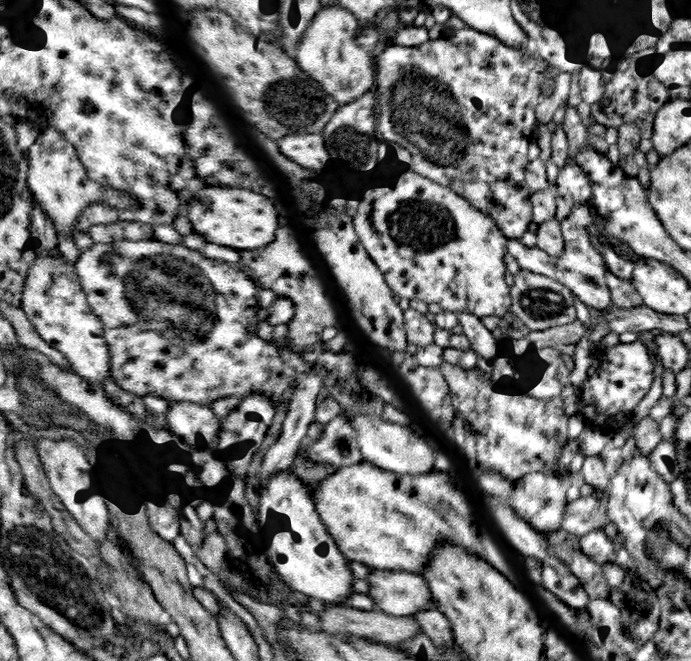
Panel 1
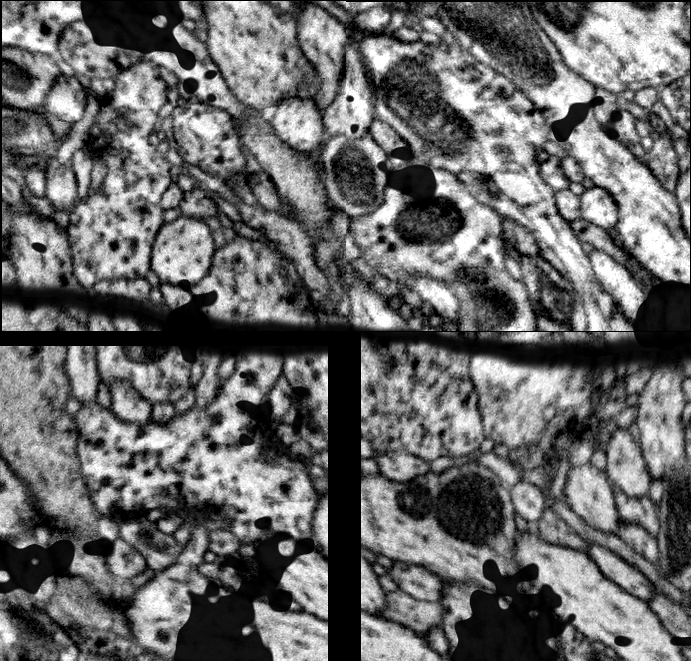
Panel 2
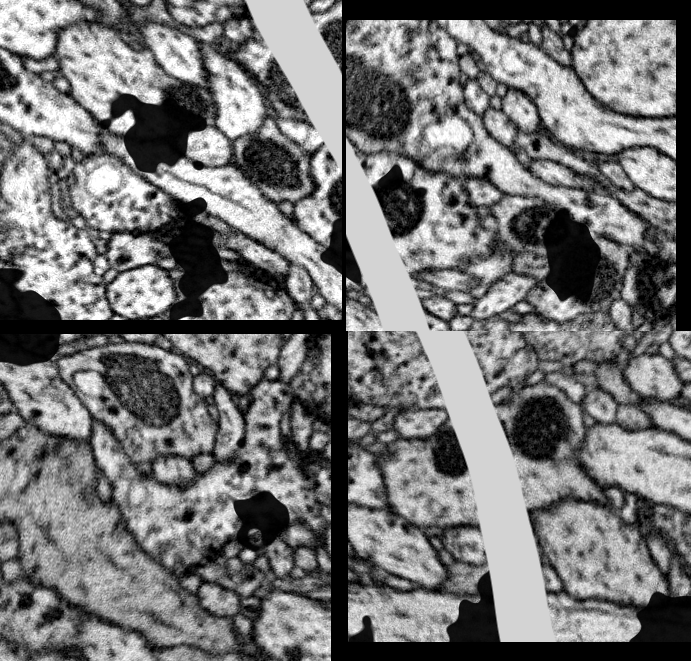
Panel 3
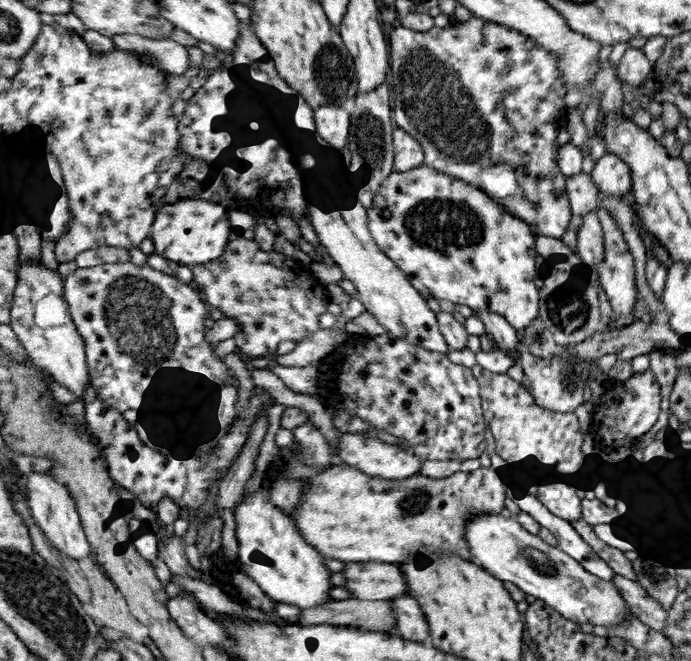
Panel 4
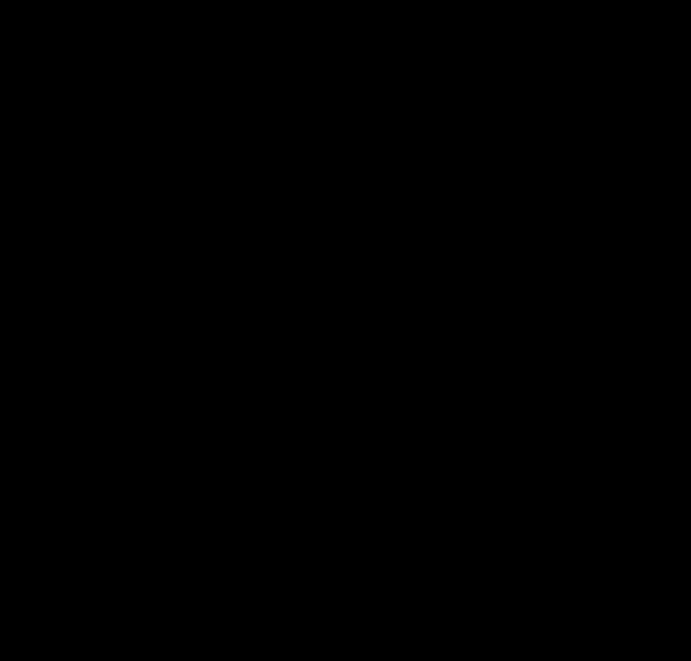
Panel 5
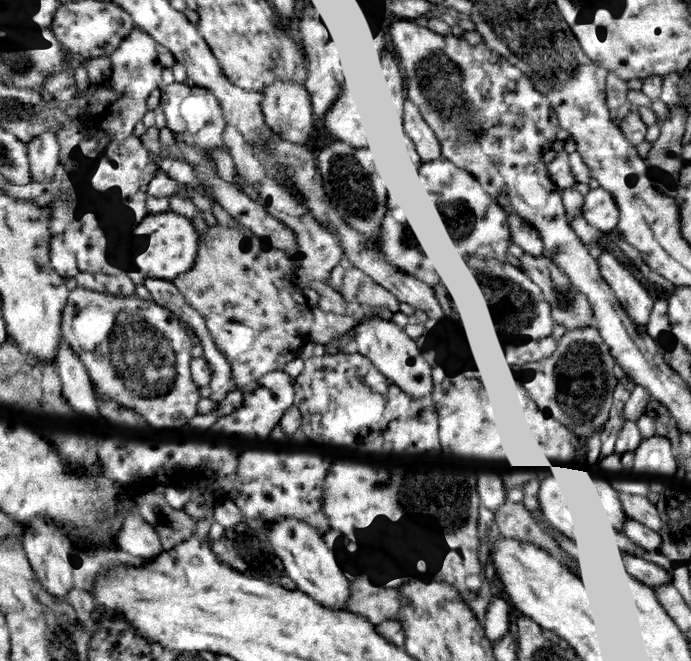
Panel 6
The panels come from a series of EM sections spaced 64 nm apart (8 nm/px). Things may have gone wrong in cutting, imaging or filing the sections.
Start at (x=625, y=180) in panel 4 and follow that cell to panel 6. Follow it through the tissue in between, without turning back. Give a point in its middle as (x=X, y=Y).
(x=601, y=211)

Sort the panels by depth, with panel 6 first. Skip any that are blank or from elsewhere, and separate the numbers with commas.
6, 2, 3, 4, 1

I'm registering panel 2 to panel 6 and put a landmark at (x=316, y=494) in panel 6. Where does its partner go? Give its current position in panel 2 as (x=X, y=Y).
(x=314, y=524)

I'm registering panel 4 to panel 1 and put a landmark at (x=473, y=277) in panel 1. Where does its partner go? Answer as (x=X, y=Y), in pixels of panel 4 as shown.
(x=506, y=283)

